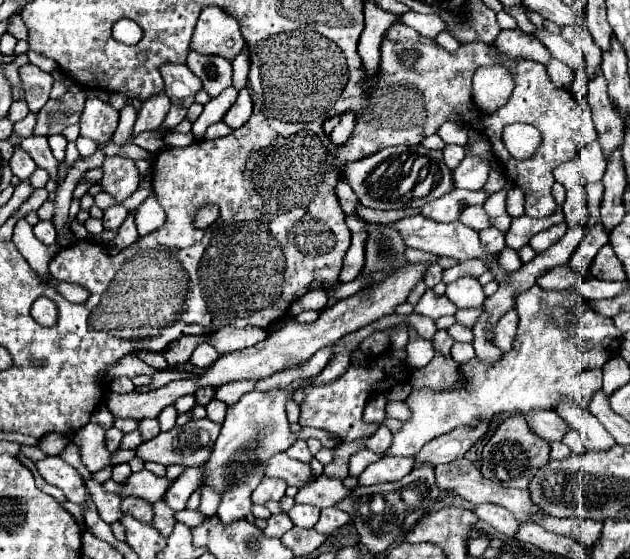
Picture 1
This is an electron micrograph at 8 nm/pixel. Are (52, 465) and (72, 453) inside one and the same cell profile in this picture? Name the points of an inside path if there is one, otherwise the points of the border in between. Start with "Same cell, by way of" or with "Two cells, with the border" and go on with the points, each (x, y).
Two cells, with the border (60, 455), (68, 464), (71, 464), (78, 470), (79, 475), (85, 481)

